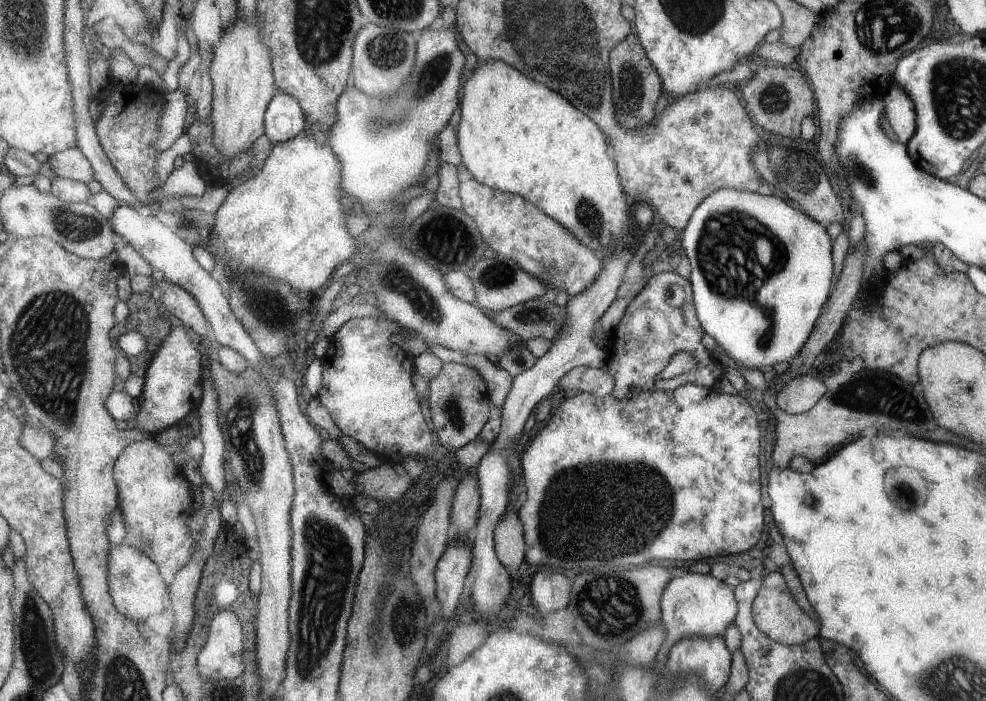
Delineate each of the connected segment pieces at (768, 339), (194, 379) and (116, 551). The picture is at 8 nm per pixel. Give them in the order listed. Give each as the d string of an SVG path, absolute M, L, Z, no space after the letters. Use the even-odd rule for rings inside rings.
M728 187L721 188L708 195L695 208L690 222L683 228L681 249L687 254L691 264L691 273L688 279L692 283L693 301L703 331L712 336L730 357L746 368L765 370L768 367L771 370L775 363L784 360L790 362L792 356L798 356L810 338L812 328L814 328L814 320L821 315L820 310L822 310L822 306L828 300L830 290L832 290L832 276L834 276L832 274L832 270L834 270L834 266L832 266L832 240L830 240L828 232L820 226L819 221L809 217L803 210L792 208L790 204L786 204L778 196L760 195L757 192Z
M174 327L154 353L145 374L145 387L139 401L135 428L146 435L158 434L161 430L177 424L178 420L196 411L203 395L201 348L191 330Z
M127 542L123 545L113 546L109 567L112 594L119 609L128 618L134 619L136 622L145 622L146 618L164 612L166 584L160 578L158 566L150 558L146 558L136 547Z

